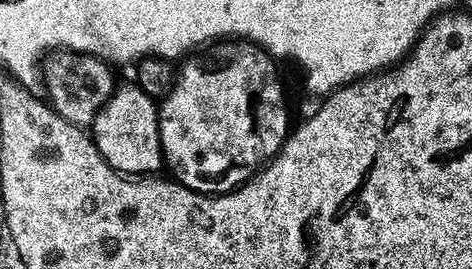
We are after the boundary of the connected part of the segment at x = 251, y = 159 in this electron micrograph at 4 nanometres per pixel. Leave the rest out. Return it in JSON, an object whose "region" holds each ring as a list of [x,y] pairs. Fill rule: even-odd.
{"region":[[[224,41],[219,45],[213,46],[209,51],[212,51],[208,55],[209,61],[216,64],[213,67],[199,67],[196,63],[188,63],[181,71],[179,68],[171,93],[159,104],[160,140],[162,141],[162,153],[164,154],[164,167],[167,170],[172,170],[169,171],[171,178],[182,185],[186,185],[186,189],[194,189],[203,195],[224,195],[228,191],[234,191],[236,188],[241,187],[243,183],[247,183],[253,175],[263,172],[267,168],[264,166],[283,149],[284,142],[287,139],[289,142],[288,103],[284,100],[284,87],[280,84],[280,75],[276,72],[277,60],[269,55],[263,47],[248,44],[244,41]]]}

